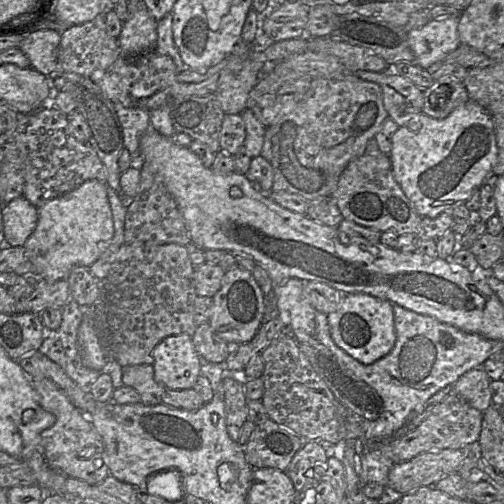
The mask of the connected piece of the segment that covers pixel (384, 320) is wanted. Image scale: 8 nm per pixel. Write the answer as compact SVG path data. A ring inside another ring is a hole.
M365 293L347 294L339 308L328 314L335 344L363 364L373 364L386 356L396 342L393 304Z

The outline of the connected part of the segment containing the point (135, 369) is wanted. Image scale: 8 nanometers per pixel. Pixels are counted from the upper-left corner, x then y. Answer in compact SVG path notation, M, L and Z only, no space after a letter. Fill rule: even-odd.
M152 364L124 367L122 374L124 386L135 389L144 405L154 406L162 403L162 396L166 389L155 381Z

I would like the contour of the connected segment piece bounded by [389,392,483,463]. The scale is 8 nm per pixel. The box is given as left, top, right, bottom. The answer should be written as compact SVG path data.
M450 393L432 409L419 426L403 438L389 443L392 445L392 461L394 463L408 461L421 453L433 450L463 449L478 442L482 427L482 413L456 393Z

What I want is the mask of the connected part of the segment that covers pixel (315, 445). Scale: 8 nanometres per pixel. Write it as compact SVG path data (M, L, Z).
M305 442L286 471L297 493L315 487L322 481L331 456L332 452L326 445L319 442Z

